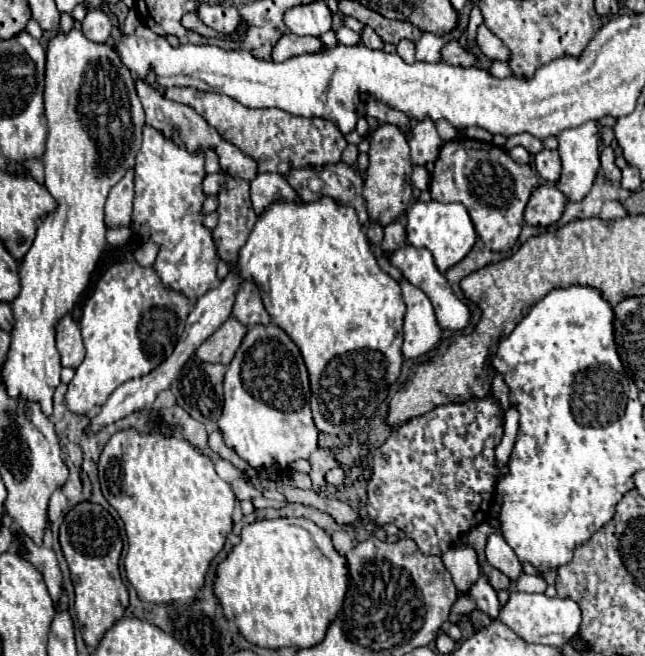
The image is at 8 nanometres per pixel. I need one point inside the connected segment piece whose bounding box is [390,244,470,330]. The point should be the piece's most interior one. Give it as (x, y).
(417, 265)

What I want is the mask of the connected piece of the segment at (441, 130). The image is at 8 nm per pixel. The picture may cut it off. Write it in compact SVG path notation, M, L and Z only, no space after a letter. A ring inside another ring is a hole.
M440 120L436 123L437 132L444 141L450 141L457 137L457 130L446 120Z

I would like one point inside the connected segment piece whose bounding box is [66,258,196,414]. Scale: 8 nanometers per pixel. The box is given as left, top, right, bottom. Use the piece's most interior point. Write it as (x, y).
(131, 322)

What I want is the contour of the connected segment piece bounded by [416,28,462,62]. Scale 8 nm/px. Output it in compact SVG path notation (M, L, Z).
M456 28L450 36L434 36L434 34L422 34L422 38L416 44L416 60L422 62L440 62L440 50L446 44L446 40L460 38L462 30Z

